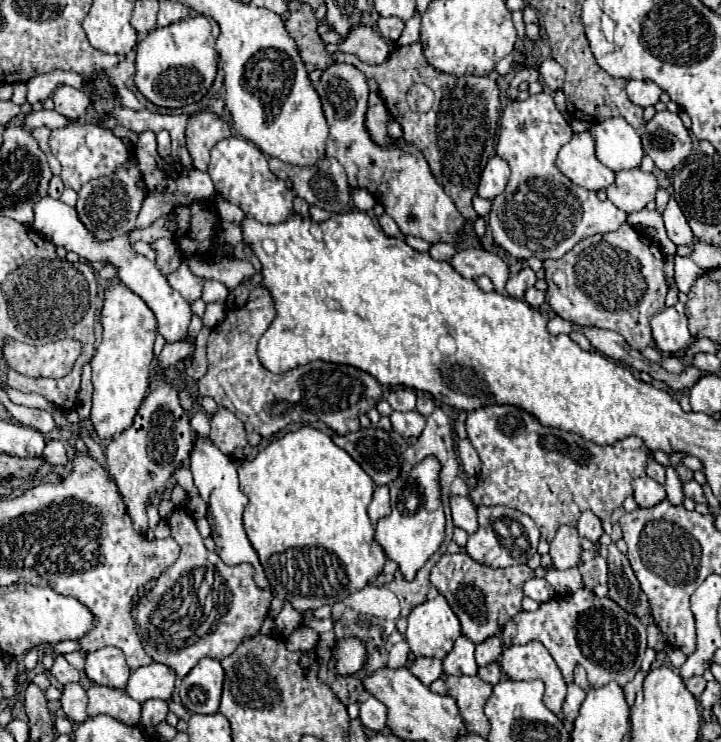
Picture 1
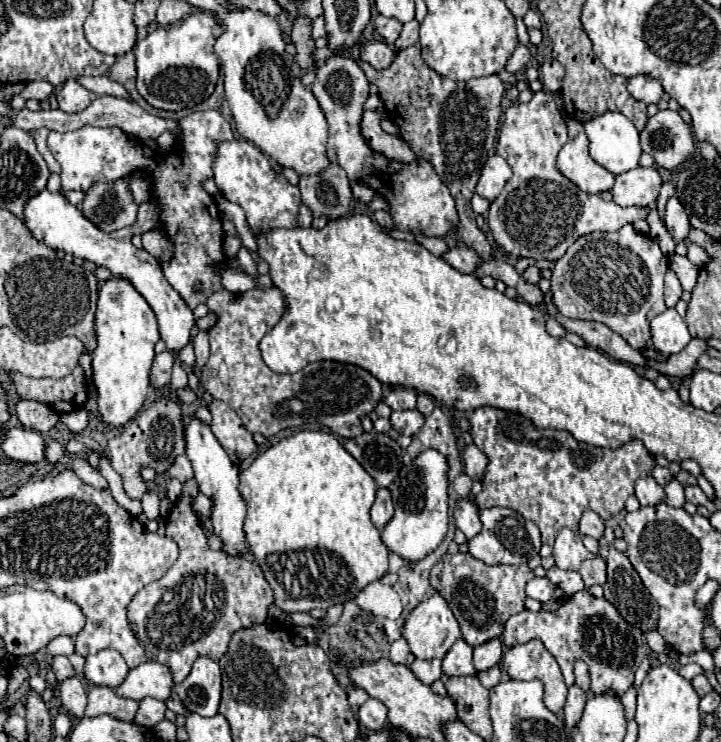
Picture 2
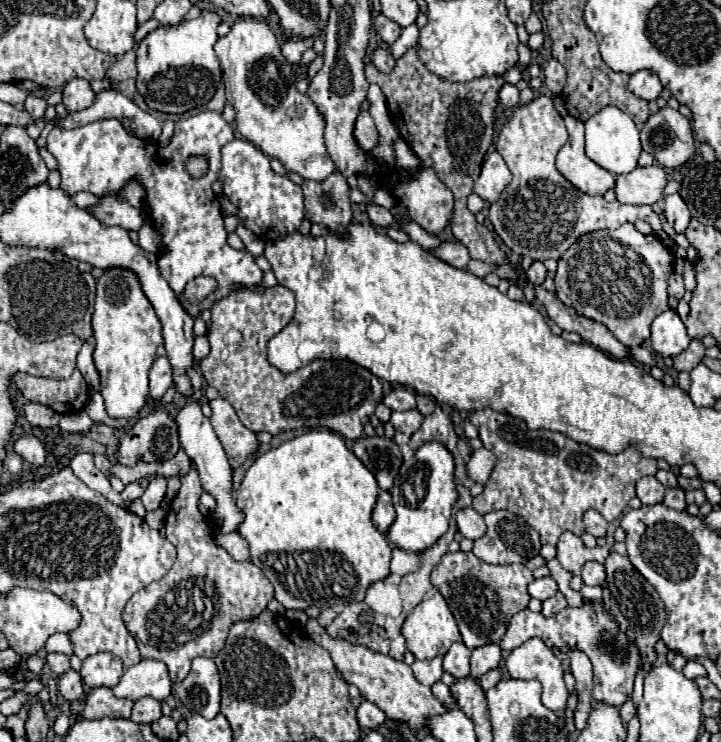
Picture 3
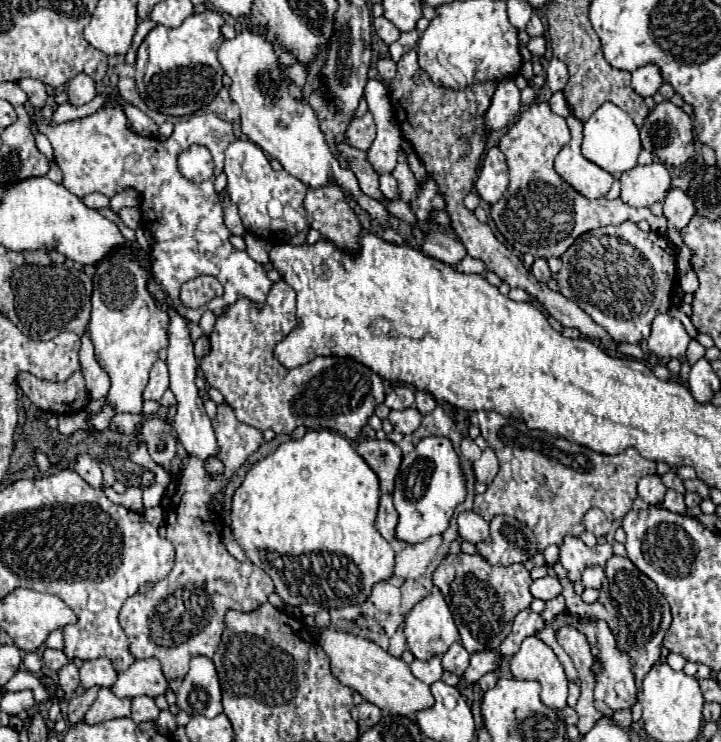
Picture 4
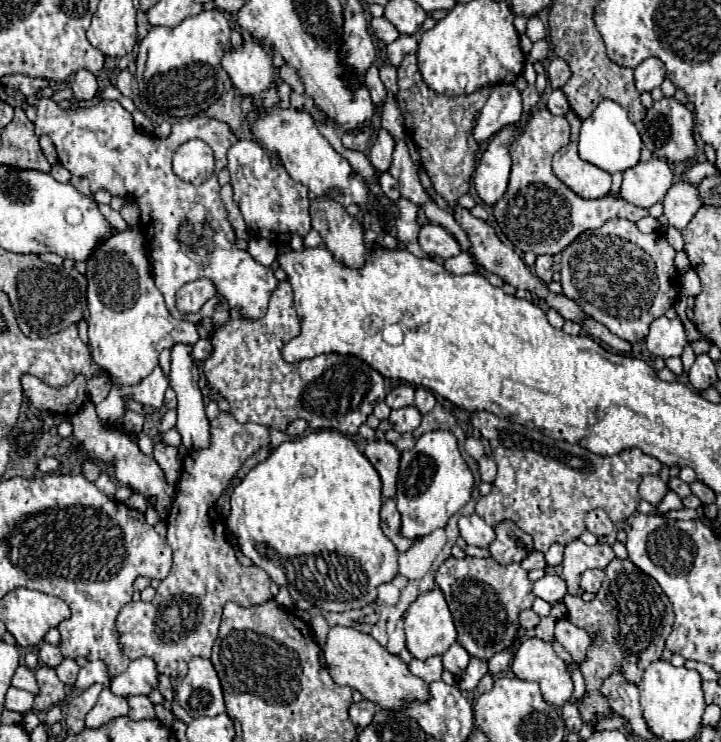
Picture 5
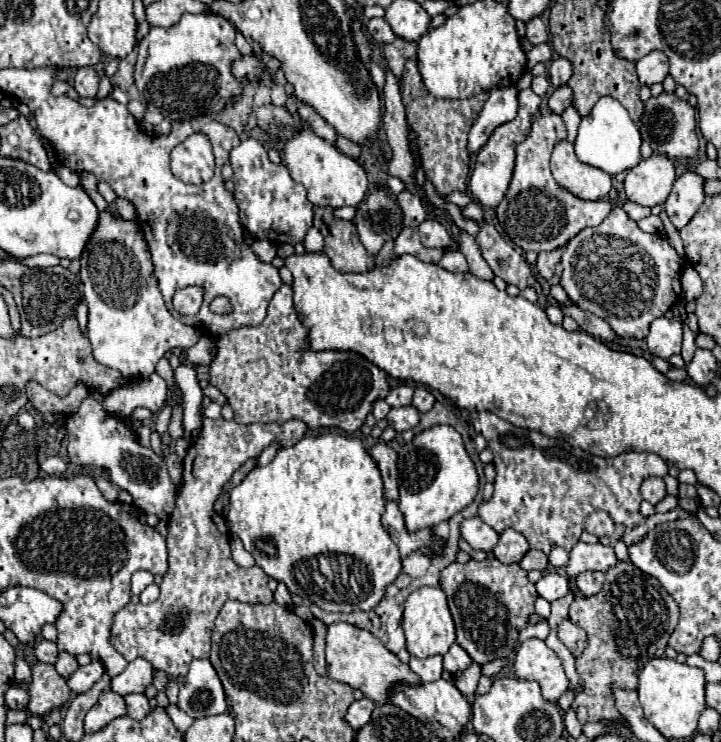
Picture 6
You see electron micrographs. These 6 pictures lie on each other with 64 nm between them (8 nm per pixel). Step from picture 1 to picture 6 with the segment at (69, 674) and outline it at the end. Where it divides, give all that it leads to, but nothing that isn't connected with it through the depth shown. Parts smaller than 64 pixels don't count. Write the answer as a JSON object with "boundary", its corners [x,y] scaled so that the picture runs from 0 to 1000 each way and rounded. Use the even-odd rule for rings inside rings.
{"boundary":[[[55,863],[47,868],[47,884],[53,892],[64,892],[64,895],[75,895],[78,884],[80,884],[80,873],[75,865],[67,863]]]}

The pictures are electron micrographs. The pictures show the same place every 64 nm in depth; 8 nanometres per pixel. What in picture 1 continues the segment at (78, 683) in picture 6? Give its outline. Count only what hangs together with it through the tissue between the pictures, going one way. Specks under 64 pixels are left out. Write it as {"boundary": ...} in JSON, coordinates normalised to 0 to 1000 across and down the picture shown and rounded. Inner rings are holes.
{"boundary":[[[139,873],[119,884],[119,911],[141,925],[172,927],[180,911],[180,900],[172,881],[164,873]]]}

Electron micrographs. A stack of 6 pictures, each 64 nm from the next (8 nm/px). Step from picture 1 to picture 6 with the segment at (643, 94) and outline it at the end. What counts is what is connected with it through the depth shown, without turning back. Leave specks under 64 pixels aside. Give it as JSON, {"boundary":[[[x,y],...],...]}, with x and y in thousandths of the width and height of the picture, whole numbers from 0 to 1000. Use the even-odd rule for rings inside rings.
{"boundary":[[[904,67],[902,73],[896,73],[893,78],[882,84],[882,97],[885,97],[888,111],[899,116],[918,111],[926,102],[926,94],[929,94],[926,75],[915,67]]]}

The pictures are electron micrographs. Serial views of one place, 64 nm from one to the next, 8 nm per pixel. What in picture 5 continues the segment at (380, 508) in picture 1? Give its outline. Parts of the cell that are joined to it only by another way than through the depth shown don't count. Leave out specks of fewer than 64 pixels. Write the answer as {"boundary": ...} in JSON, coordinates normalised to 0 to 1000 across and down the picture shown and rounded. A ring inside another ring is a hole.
{"boundary":[[[535,674],[533,677],[527,698],[530,698],[530,714],[533,714],[533,720],[549,733],[549,739],[555,744],[563,744],[577,730],[577,728],[560,725],[555,720],[555,690],[549,687],[549,677],[546,674]]]}

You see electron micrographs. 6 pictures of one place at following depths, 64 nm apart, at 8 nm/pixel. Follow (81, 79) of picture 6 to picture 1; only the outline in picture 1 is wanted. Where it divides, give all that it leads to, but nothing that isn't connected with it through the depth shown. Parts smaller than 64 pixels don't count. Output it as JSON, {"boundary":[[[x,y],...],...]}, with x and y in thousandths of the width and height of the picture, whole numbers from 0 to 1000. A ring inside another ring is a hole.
{"boundary":[[[80,116],[75,121],[75,148],[89,154],[89,156],[111,156],[111,151],[117,151],[117,146],[122,146],[125,140],[125,132],[119,124],[114,121],[105,121],[100,116]]]}

